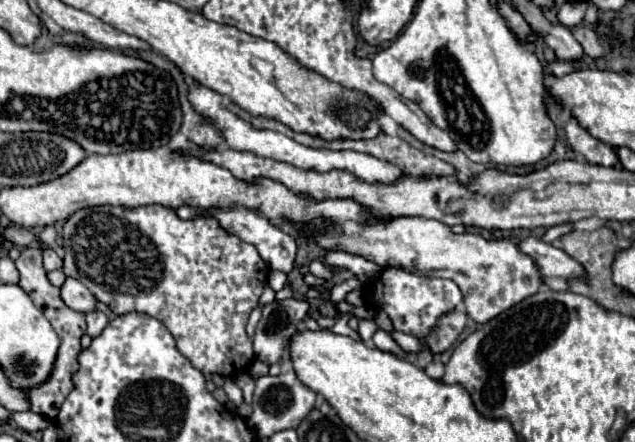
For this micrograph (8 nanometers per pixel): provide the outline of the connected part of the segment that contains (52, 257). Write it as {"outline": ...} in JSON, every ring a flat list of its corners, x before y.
{"outline":[[43,249,43,267,45,267,45,271,61,269,61,265,63,265,63,261,53,249]]}

